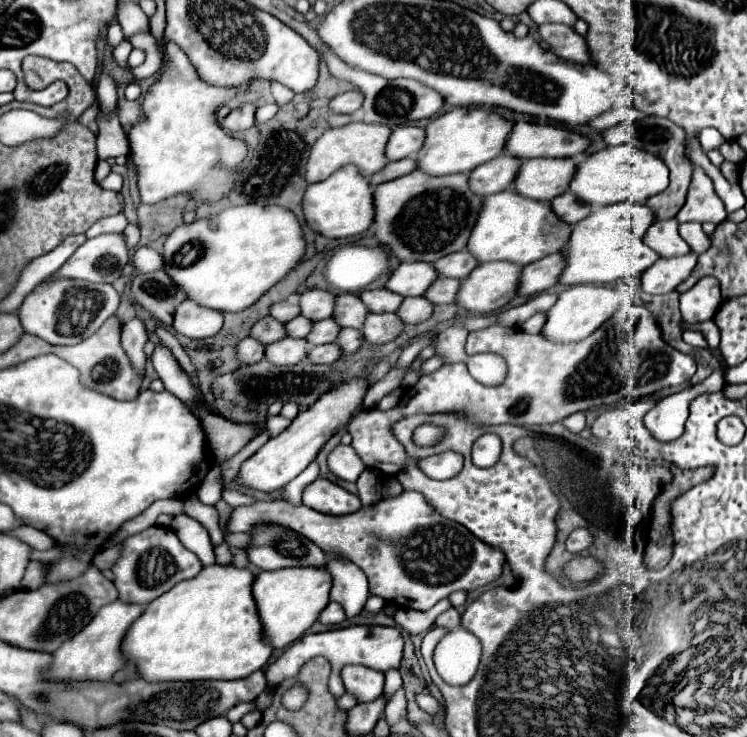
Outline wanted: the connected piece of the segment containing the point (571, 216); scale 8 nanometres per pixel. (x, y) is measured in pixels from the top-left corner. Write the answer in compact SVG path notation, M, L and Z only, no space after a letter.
M564 192L562 196L556 196L556 200L552 200L550 204L552 210L568 224L576 224L590 214L590 204L578 200L572 192Z

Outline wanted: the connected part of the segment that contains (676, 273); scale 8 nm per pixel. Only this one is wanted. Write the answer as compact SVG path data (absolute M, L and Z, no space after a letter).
M688 252L678 258L660 258L648 272L642 276L642 290L646 294L668 294L676 290L680 282L684 282L694 266L696 266L698 256L694 252Z

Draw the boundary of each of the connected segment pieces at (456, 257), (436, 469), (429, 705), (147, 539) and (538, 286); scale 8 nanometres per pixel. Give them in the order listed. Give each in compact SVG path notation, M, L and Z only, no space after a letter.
M460 250L452 256L444 256L444 260L436 260L434 266L440 272L440 276L464 280L464 276L468 276L478 266L478 260L468 250Z
M444 452L438 456L424 458L418 462L418 466L426 472L426 476L430 476L434 480L448 480L460 472L456 452Z
M416 694L416 704L418 704L424 712L428 712L430 716L436 716L438 710L440 710L440 708L438 708L438 702L436 702L430 694L426 694L426 696L424 696L424 694Z
M152 526L140 534L126 538L120 560L112 566L114 586L118 588L120 600L130 604L148 604L168 592L182 580L194 578L202 570L202 564L194 552L182 546L178 536L170 528Z
M554 252L542 260L536 260L528 266L524 266L522 276L520 276L520 288L518 292L524 296L532 296L538 292L544 292L552 288L558 282L558 276L564 270L564 252Z

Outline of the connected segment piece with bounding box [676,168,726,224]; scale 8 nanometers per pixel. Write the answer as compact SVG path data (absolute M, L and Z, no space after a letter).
M696 168L696 176L692 178L690 190L684 208L678 212L678 222L714 222L720 224L722 220L726 220L726 210L722 200L718 198L718 194L714 192L712 180L700 170Z

